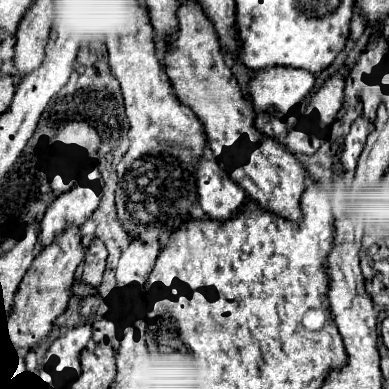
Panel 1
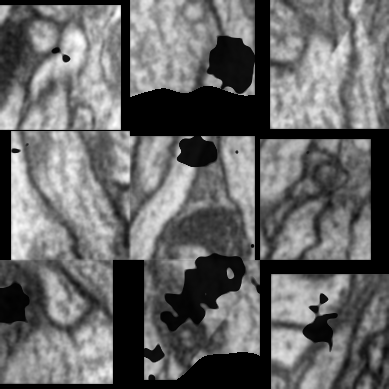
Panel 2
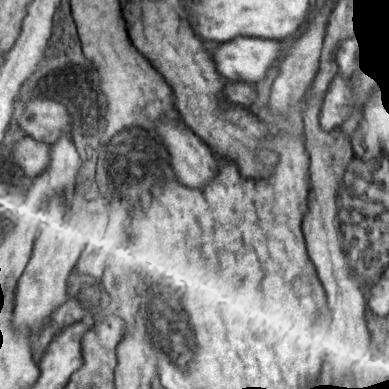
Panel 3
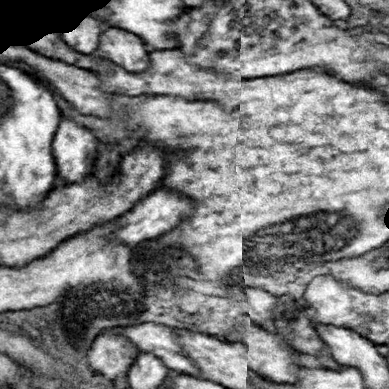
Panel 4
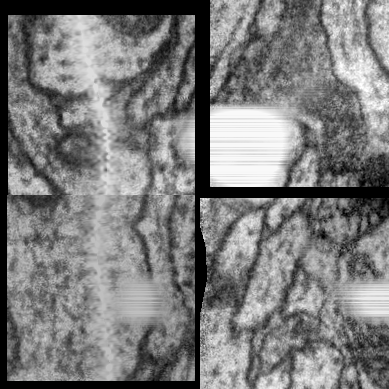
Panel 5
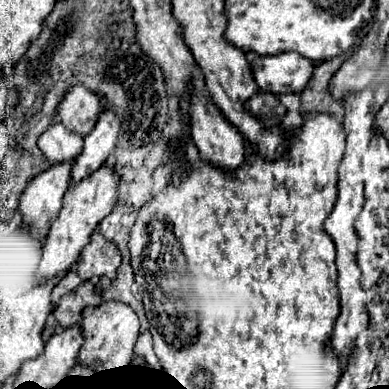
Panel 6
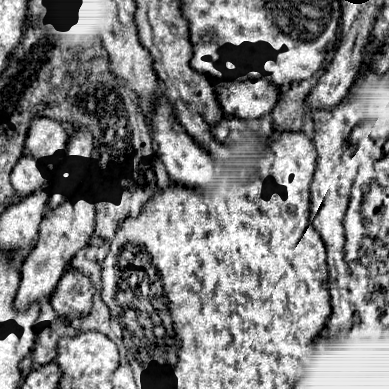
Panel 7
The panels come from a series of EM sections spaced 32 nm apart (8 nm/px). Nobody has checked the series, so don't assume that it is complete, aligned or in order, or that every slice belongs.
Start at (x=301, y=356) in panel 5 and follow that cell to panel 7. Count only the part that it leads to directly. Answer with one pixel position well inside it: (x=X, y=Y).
(x=86, y=363)

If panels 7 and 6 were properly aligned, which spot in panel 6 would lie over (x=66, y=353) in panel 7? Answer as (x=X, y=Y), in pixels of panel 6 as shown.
(x=87, y=319)

